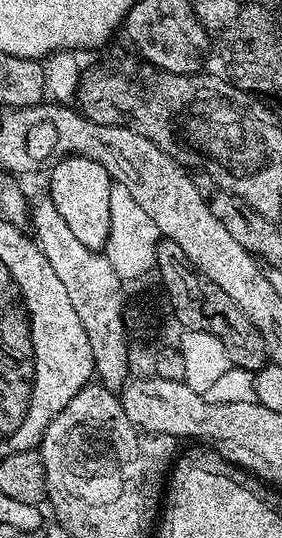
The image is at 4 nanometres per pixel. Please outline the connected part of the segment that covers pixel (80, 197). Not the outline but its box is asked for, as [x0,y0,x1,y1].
[49,158,113,251]

